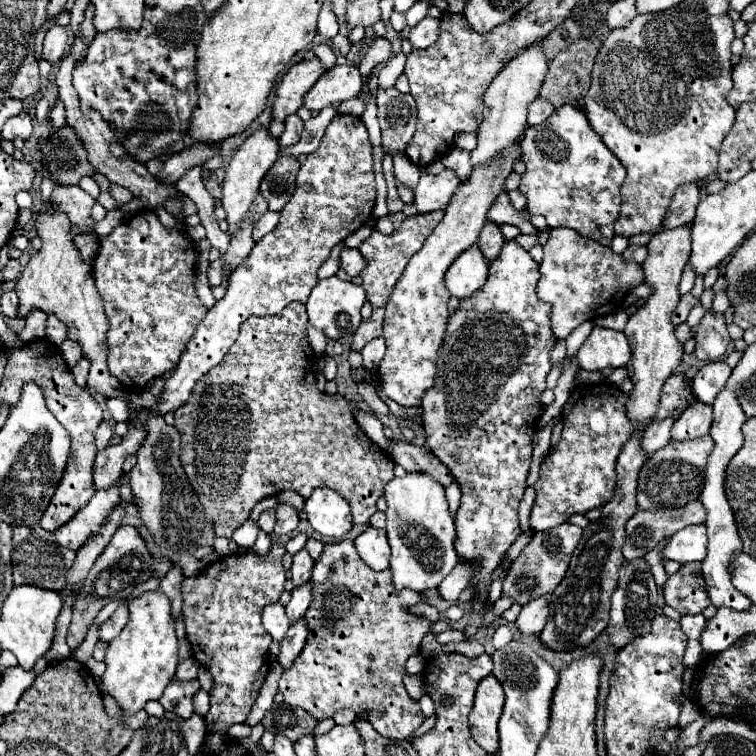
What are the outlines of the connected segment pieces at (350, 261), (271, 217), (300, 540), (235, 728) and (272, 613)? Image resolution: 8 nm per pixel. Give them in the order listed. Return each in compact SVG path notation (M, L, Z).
M345 248L339 256L339 268L345 270L349 276L359 276L361 268L365 266L365 258L357 252L357 248Z
M265 212L257 222L255 222L255 228L253 228L253 238L255 240L261 240L265 234L269 234L279 222L279 212Z
M300 533L294 537L292 537L286 544L285 548L286 551L288 553L290 553L291 555L294 555L295 553L297 553L299 550L301 550L301 548L304 548L307 540L308 540L308 536L306 534Z
M246 723L233 725L227 732L228 736L236 741L240 741L243 738L249 736L251 733L251 727Z
M269 604L263 608L263 626L271 634L273 640L281 642L287 628L289 628L289 618L285 614L285 608L281 604Z

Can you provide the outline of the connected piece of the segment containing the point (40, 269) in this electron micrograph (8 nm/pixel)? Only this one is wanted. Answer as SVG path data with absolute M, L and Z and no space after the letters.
M51 206L51 212L41 212L37 216L37 232L43 240L43 248L29 260L29 264L25 266L25 270L21 272L21 276L17 278L17 296L21 296L19 300L19 312L17 312L17 318L27 318L31 310L43 310L47 314L55 314L63 324L67 324L68 335L67 339L77 340L81 346L83 346L83 356L91 360L91 370L89 370L89 376L87 376L87 386L97 392L97 394L103 394L107 398L115 398L115 396L125 396L123 388L117 384L117 380L113 380L113 376L109 376L107 372L107 356L105 356L105 332L109 328L109 322L107 322L107 316L103 312L103 300L93 284L93 276L91 276L91 266L87 266L77 248L73 246L73 236L69 234L69 220L63 212L55 212L55 208Z

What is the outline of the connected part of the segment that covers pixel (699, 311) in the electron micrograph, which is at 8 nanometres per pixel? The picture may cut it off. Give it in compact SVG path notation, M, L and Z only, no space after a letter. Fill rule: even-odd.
M699 302L692 308L690 314L686 320L686 324L695 331L697 324L701 321L701 318L705 315L705 309L699 304Z

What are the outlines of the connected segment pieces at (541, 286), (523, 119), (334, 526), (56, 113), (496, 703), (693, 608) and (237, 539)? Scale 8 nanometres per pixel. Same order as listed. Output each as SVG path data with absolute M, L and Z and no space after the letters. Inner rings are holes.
M553 228L543 252L545 256L539 266L541 280L537 284L537 294L553 306L551 330L559 340L567 338L585 320L613 312L621 306L625 296L645 280L641 264L625 262L621 254L615 254L609 246L577 236L571 228Z
M533 44L531 48L521 52L521 56L513 58L491 82L491 86L483 94L485 108L483 108L483 122L477 130L477 148L471 152L473 166L489 162L497 152L519 140L519 136L527 126L527 106L539 96L545 72L547 72L547 60L541 52L541 44Z
M317 488L305 500L305 514L309 524L323 536L343 538L353 526L349 502L329 488Z
M57 100L49 112L49 118L51 119L52 128L54 130L59 130L63 126L66 126L66 115L65 108L61 104L61 100Z
M489 674L485 676L475 692L475 706L469 714L469 726L471 726L471 736L475 742L485 750L495 754L497 752L497 722L503 710L505 702L505 692L499 680Z
M701 562L681 566L665 582L665 604L681 614L701 614L709 606L701 580Z
M245 522L239 530L235 530L233 532L233 536L231 536L231 540L235 542L235 544L239 544L239 546L251 546L253 542L255 542L255 538L257 538L257 528L251 524L251 522Z

